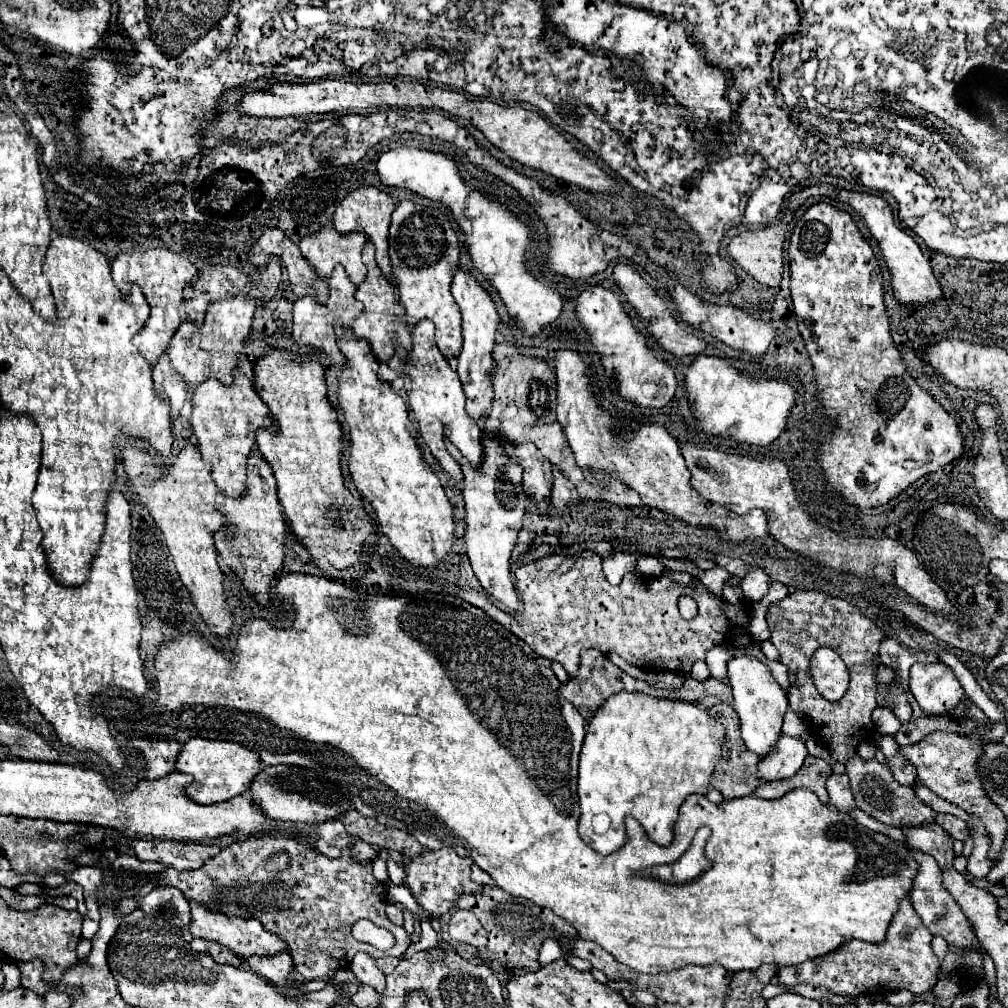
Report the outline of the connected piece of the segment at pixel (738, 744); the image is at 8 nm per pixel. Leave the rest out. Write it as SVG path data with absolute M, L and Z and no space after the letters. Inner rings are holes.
M714 705L710 707L710 715L716 717L718 721L722 721L722 725L726 727L726 739L724 739L724 745L722 745L722 755L720 755L720 761L716 763L716 769L712 773L712 787L718 789L724 799L734 799L734 797L746 797L750 795L760 779L756 777L756 767L758 767L758 761L760 757L756 757L754 753L748 753L748 749L744 747L744 741L740 737L740 721L736 717L736 711L728 705Z

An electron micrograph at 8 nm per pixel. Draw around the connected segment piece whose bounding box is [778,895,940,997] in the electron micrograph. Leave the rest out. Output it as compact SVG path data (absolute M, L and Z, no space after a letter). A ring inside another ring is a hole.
M910 895L900 901L898 911L894 913L886 939L882 943L864 943L858 939L846 939L836 951L822 957L808 959L800 965L782 967L778 979L784 985L816 985L826 987L836 995L868 995L868 993L890 993L898 989L908 989L912 993L928 991L938 979L938 959L930 947L932 933L924 927L916 911L912 909Z

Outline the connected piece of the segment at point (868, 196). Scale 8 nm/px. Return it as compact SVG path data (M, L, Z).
M842 189L838 193L838 199L844 201L844 203L850 203L864 217L866 227L870 229L872 237L878 241L878 245L882 249L882 255L884 255L886 265L888 265L890 275L892 275L894 295L900 303L904 303L904 305L928 305L928 303L942 297L942 289L940 289L940 285L938 285L938 281L932 273L932 267L930 267L928 259L924 257L920 245L912 239L912 235L908 235L906 231L902 231L894 223L892 207L888 205L888 201L884 197L872 195L872 193L858 193L858 191Z

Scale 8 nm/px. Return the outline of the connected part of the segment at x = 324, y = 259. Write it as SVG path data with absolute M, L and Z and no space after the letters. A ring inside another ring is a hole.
M324 227L316 233L304 237L298 247L308 263L322 275L330 277L336 263L344 265L350 281L360 285L366 277L366 267L360 259L362 245L366 237L364 233L336 233L334 227Z

